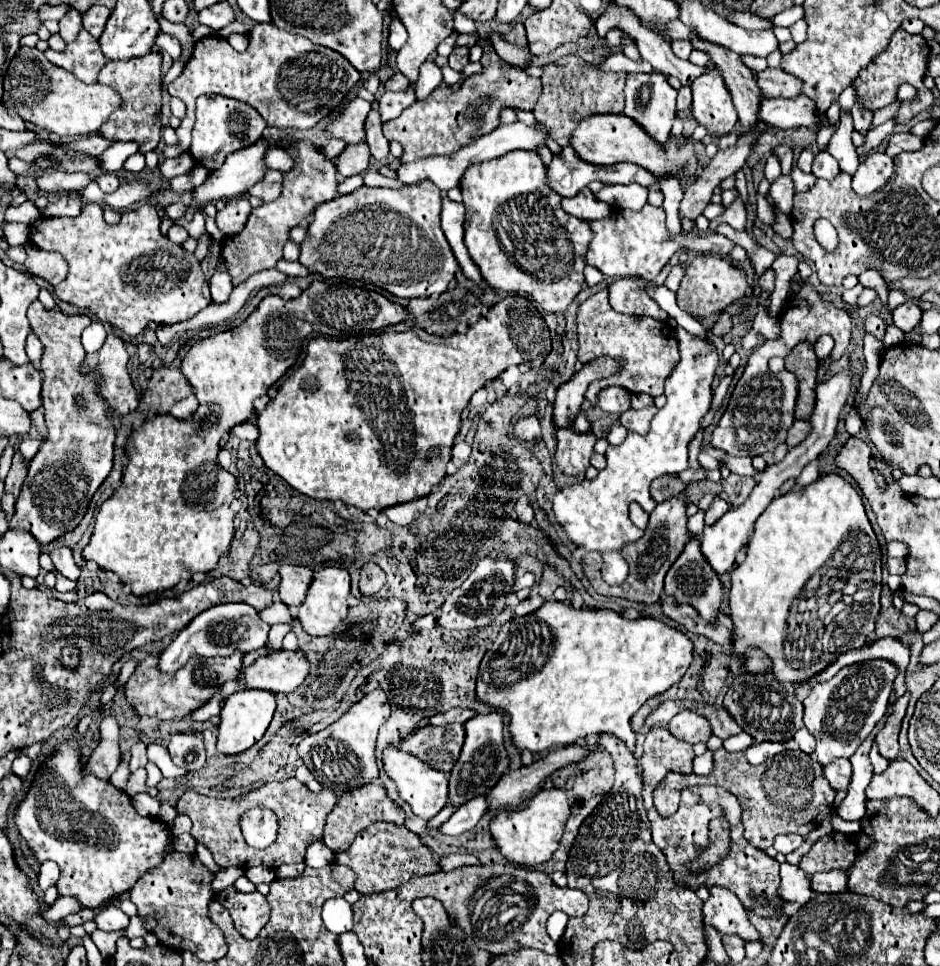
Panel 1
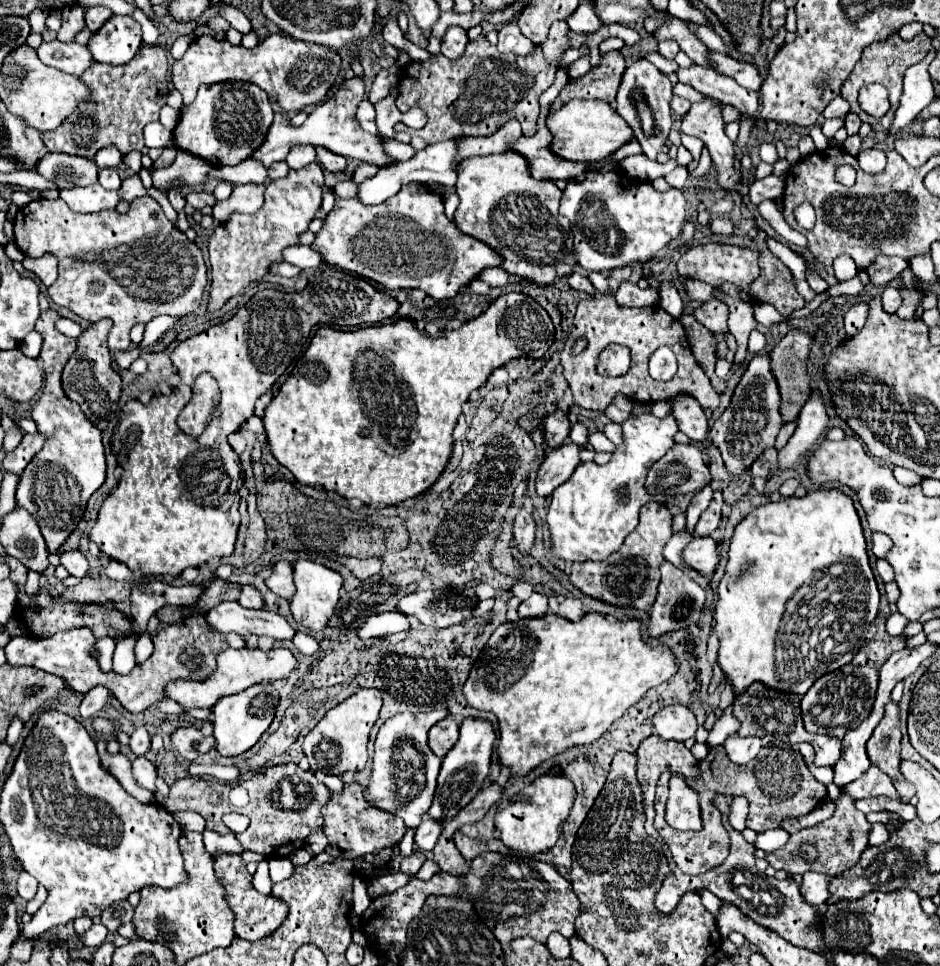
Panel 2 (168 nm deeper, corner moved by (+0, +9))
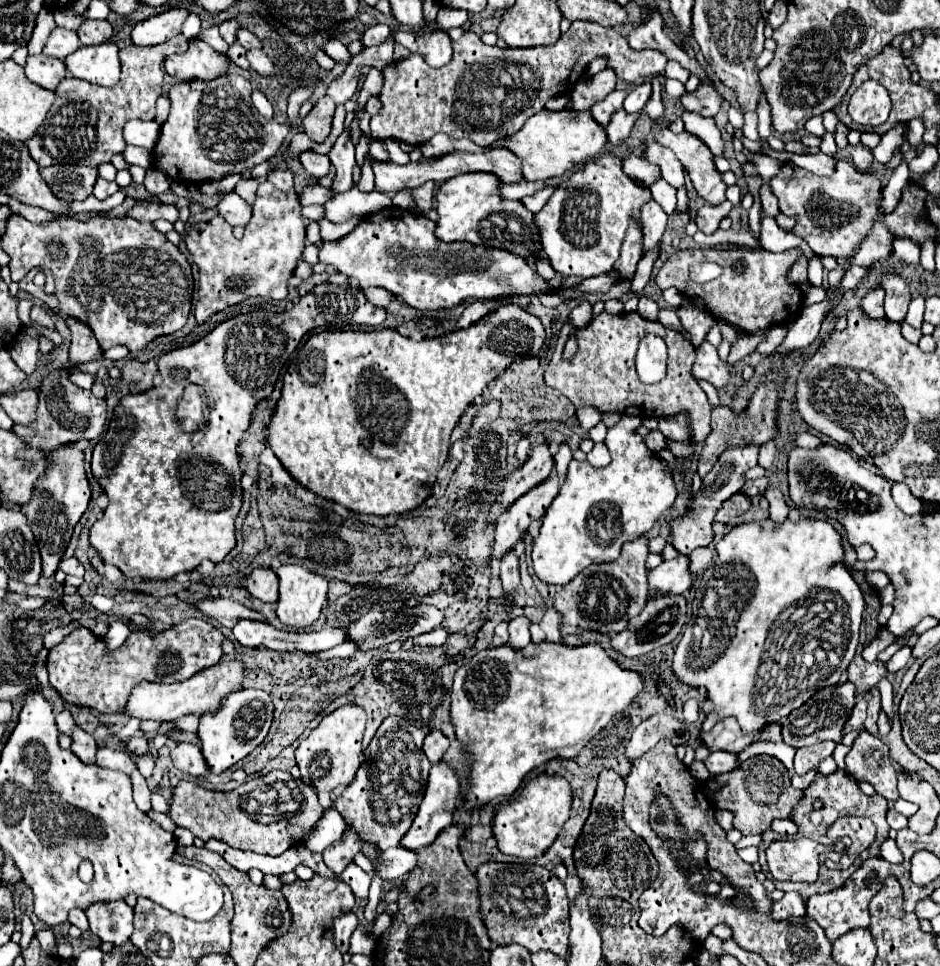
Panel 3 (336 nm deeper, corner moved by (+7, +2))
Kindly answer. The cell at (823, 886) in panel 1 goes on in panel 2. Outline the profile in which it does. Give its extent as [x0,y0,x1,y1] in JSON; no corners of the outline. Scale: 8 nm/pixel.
[801,872,831,906]

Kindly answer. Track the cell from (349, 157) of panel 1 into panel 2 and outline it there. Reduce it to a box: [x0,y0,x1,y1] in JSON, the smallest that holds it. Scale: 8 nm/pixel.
[315,148,347,172]

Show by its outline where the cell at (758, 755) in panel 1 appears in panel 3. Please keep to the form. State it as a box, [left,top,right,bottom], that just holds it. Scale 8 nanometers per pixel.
[704,751,738,775]

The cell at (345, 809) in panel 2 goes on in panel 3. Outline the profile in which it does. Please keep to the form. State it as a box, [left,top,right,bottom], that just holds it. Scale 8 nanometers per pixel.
[324,829,364,873]

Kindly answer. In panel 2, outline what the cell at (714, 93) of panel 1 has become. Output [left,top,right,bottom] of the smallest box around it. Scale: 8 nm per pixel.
[681,98,749,196]

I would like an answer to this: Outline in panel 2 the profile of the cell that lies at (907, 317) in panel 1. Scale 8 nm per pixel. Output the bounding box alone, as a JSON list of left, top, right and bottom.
[881,286,901,314]

